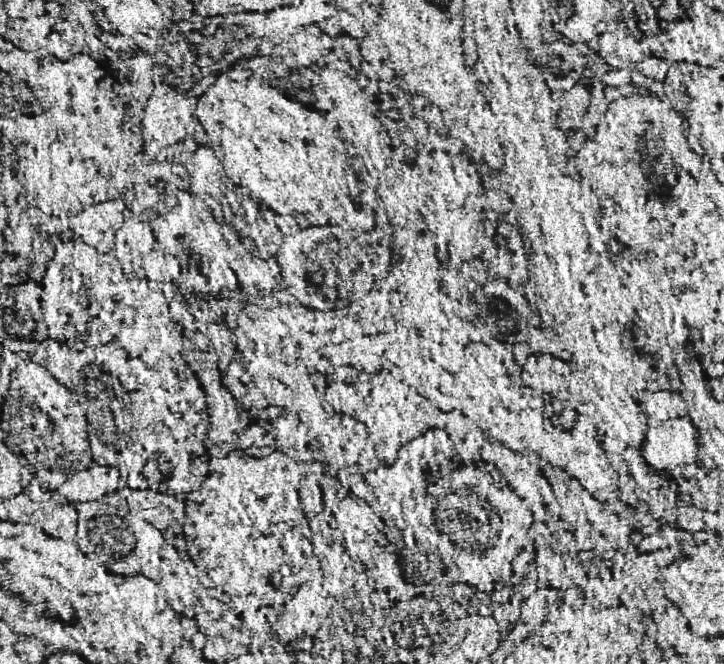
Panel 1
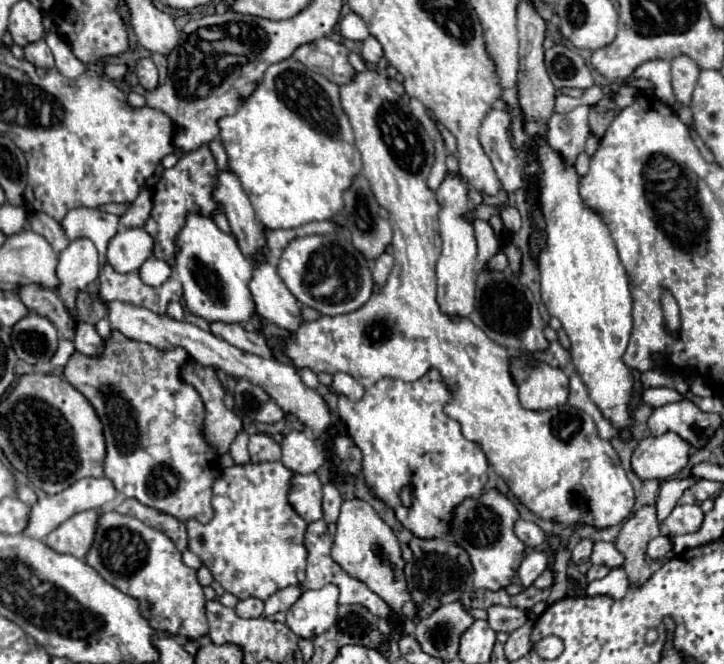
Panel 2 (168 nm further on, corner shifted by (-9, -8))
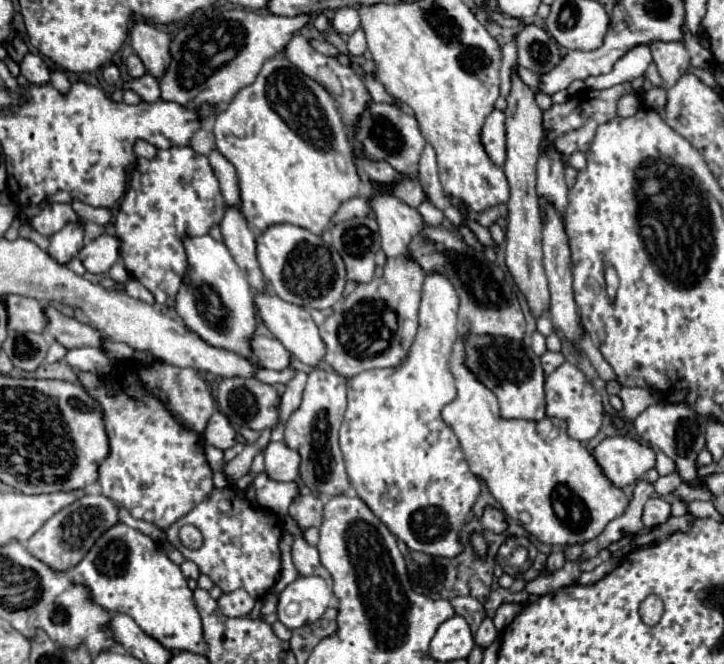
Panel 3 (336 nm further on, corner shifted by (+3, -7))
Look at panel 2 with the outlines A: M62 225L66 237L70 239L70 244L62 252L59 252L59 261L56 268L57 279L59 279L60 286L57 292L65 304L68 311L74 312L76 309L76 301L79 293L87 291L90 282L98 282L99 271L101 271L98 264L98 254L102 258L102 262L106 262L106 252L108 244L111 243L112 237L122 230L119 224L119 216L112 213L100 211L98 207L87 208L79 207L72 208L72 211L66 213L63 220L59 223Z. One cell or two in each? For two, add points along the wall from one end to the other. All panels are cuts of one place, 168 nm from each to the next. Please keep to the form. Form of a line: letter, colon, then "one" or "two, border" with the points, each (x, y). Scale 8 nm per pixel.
A: two, border (70, 240), (88, 238), (98, 253)

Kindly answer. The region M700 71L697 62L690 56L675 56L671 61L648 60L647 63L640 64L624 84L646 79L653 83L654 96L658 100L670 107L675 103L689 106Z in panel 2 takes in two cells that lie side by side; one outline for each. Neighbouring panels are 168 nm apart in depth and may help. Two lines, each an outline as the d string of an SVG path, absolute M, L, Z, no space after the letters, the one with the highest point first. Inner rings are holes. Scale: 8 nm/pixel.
M675 56L670 61L671 86L677 103L689 106L701 69L690 56Z
M655 59L640 64L640 67L632 72L624 84L629 84L631 81L638 79L646 79L653 83L654 96L658 100L665 102L670 107L677 103L671 86L671 65L669 60Z

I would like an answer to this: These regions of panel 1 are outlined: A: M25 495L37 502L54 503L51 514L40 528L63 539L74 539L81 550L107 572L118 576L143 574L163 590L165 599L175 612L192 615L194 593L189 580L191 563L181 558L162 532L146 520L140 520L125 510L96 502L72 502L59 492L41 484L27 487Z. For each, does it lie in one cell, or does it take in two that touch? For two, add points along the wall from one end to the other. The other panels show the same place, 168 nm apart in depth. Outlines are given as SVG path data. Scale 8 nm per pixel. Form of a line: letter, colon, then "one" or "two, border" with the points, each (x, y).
A: two, border (54, 505), (66, 504), (74, 512), (76, 521), (74, 538)

